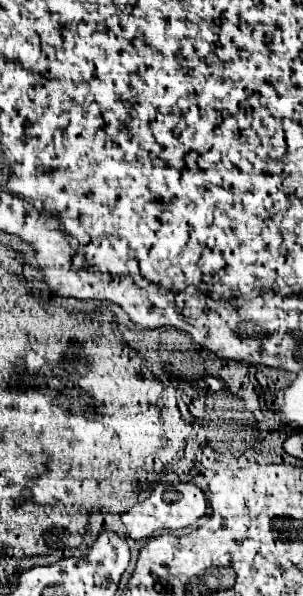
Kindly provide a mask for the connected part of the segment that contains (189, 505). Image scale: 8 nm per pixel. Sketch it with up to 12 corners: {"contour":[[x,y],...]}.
{"contour":[[192,482],[156,484],[120,518],[134,540],[206,514]]}

